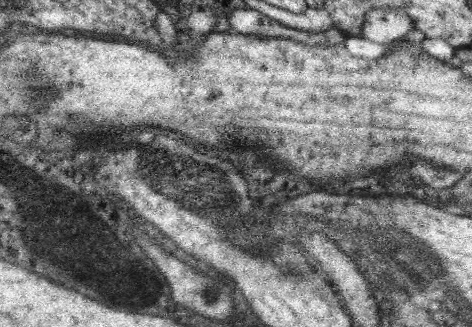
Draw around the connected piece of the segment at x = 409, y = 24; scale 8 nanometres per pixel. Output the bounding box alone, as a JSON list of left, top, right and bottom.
[365,8,415,43]

